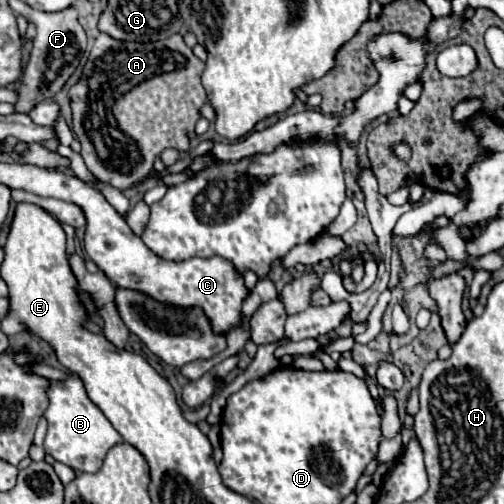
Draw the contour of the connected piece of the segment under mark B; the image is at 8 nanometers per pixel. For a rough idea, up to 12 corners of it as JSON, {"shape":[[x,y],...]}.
{"shape":[[77,374],[49,380],[45,452],[97,472],[123,442]]}

